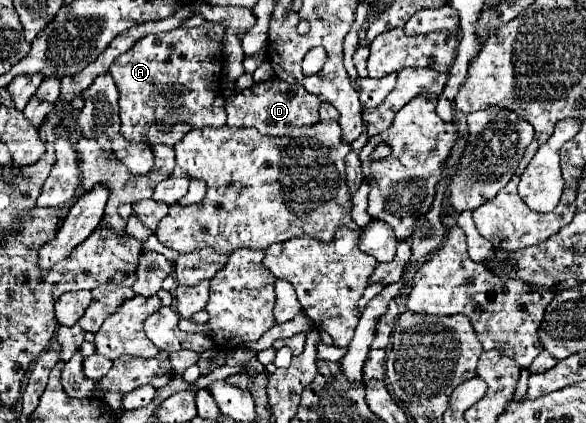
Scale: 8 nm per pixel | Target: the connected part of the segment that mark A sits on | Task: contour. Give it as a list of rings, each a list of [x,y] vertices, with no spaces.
[[[206,21],[202,27],[146,35],[116,57],[110,73],[120,93],[122,133],[128,141],[146,143],[146,131],[156,121],[162,121],[166,127],[178,121],[190,123],[192,129],[226,125],[226,101],[220,89],[222,39],[224,25]]]

